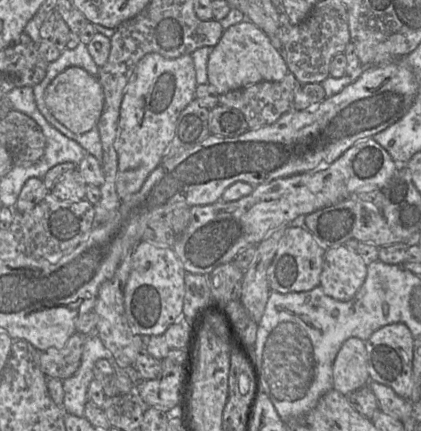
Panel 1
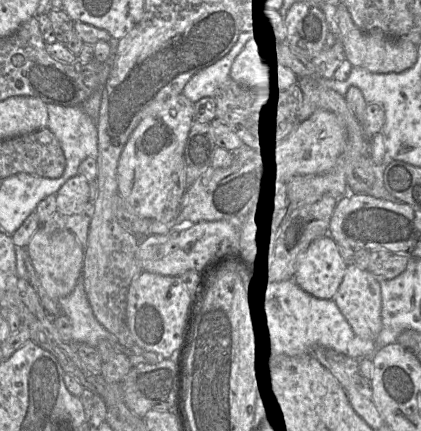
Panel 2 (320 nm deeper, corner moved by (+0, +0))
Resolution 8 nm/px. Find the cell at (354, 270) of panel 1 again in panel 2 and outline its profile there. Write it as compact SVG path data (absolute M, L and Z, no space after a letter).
M351 264L332 298L355 334L363 340L375 342L382 329L381 279Z

